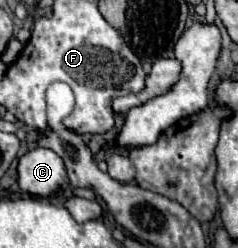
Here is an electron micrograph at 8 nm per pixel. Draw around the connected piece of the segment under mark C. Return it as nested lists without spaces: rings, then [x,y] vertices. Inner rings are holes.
[[[32,148],[18,160],[18,184],[28,194],[50,196],[66,182],[64,162],[50,148]]]

